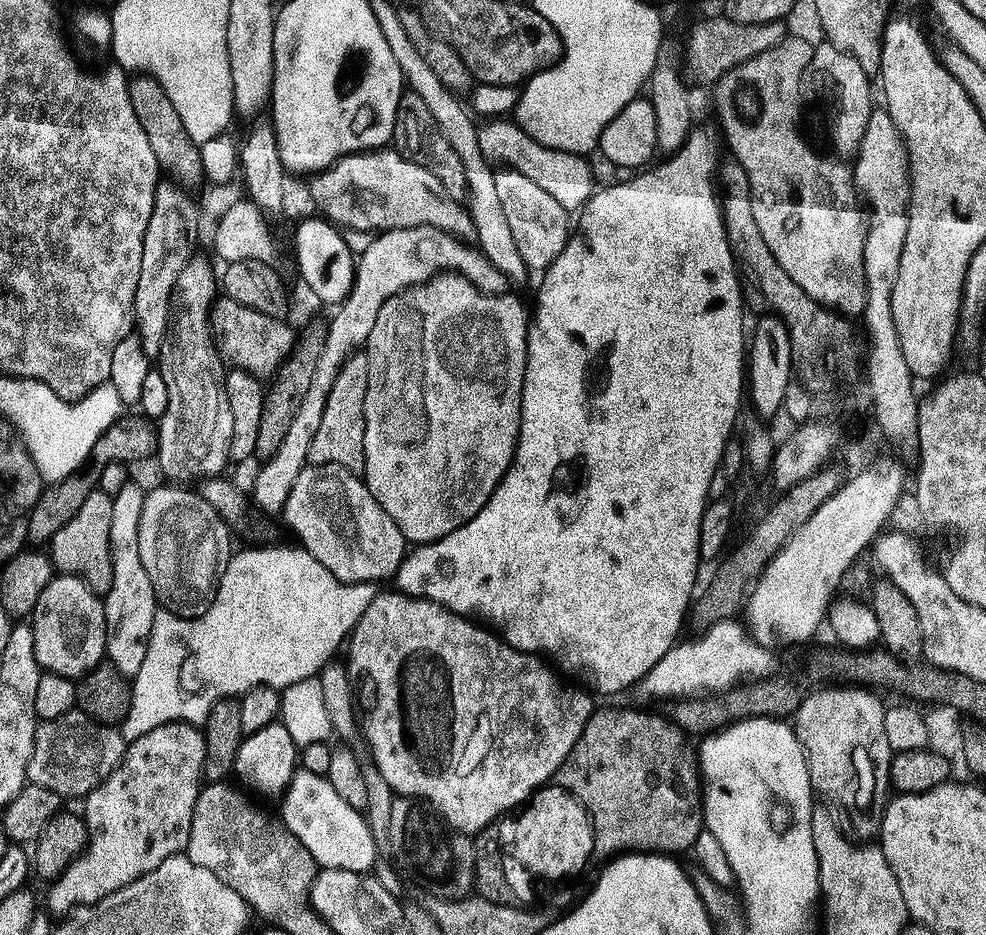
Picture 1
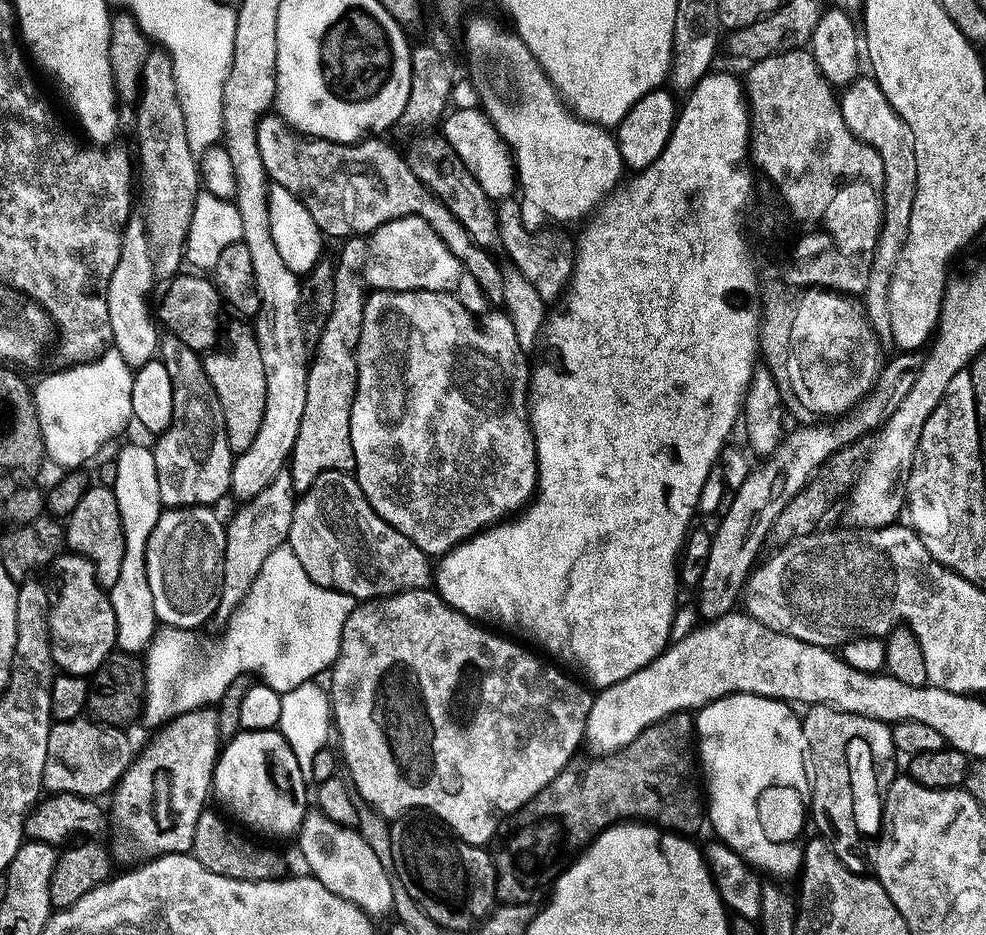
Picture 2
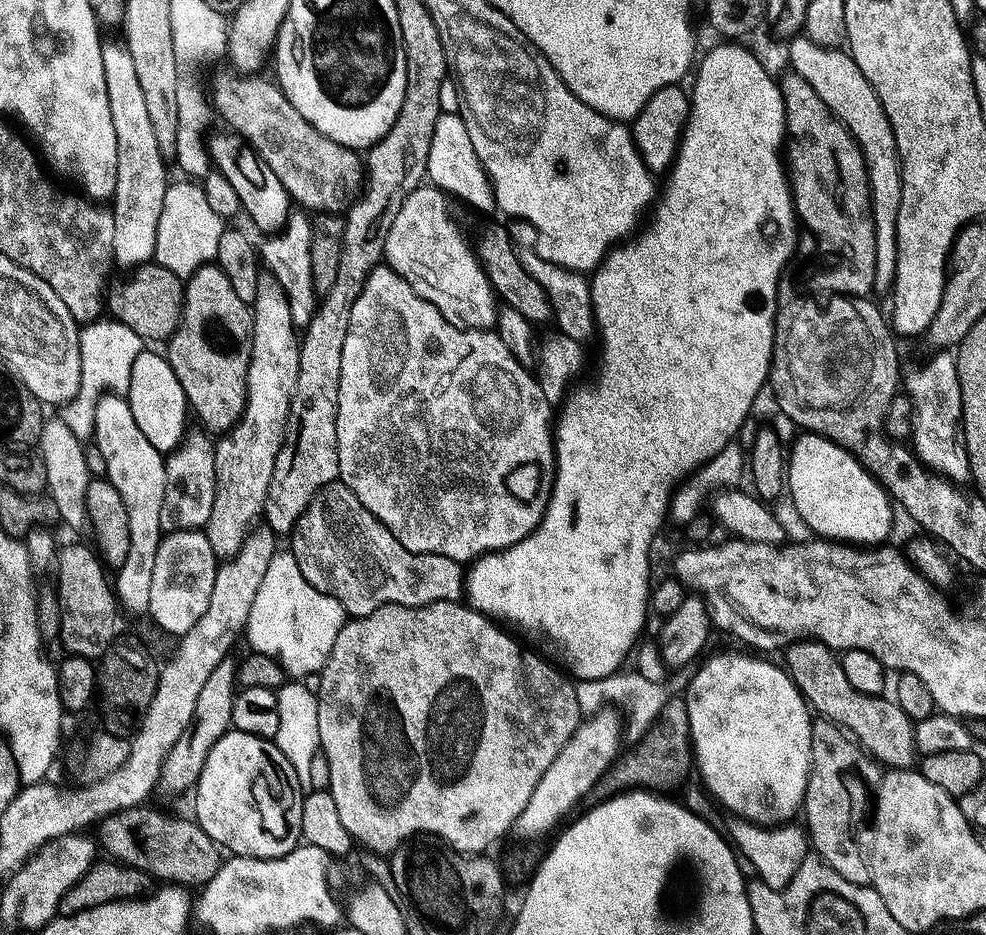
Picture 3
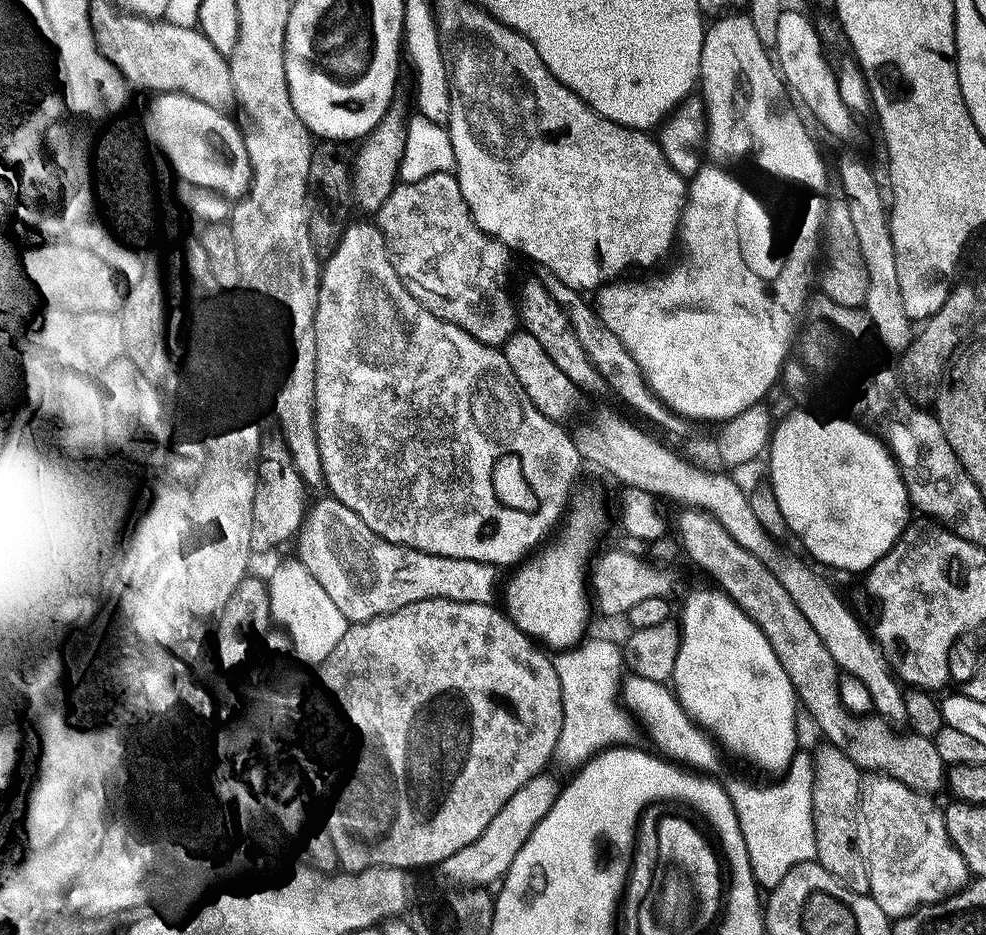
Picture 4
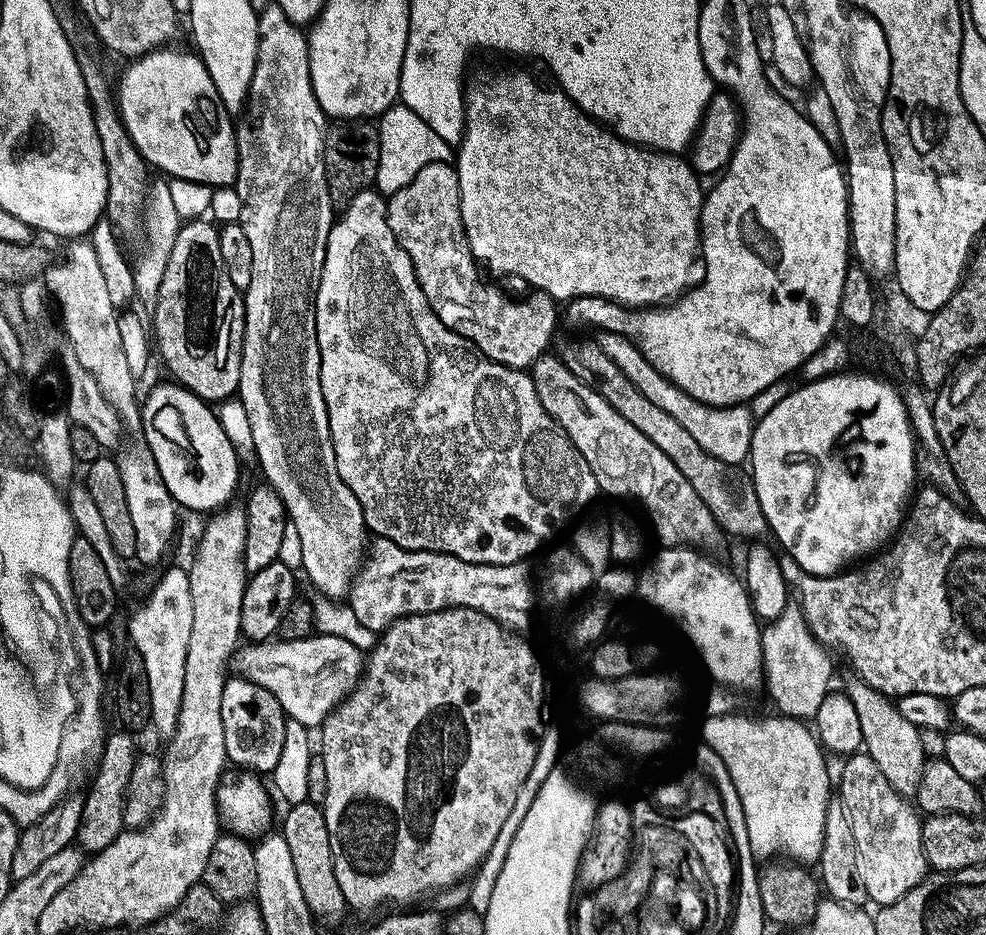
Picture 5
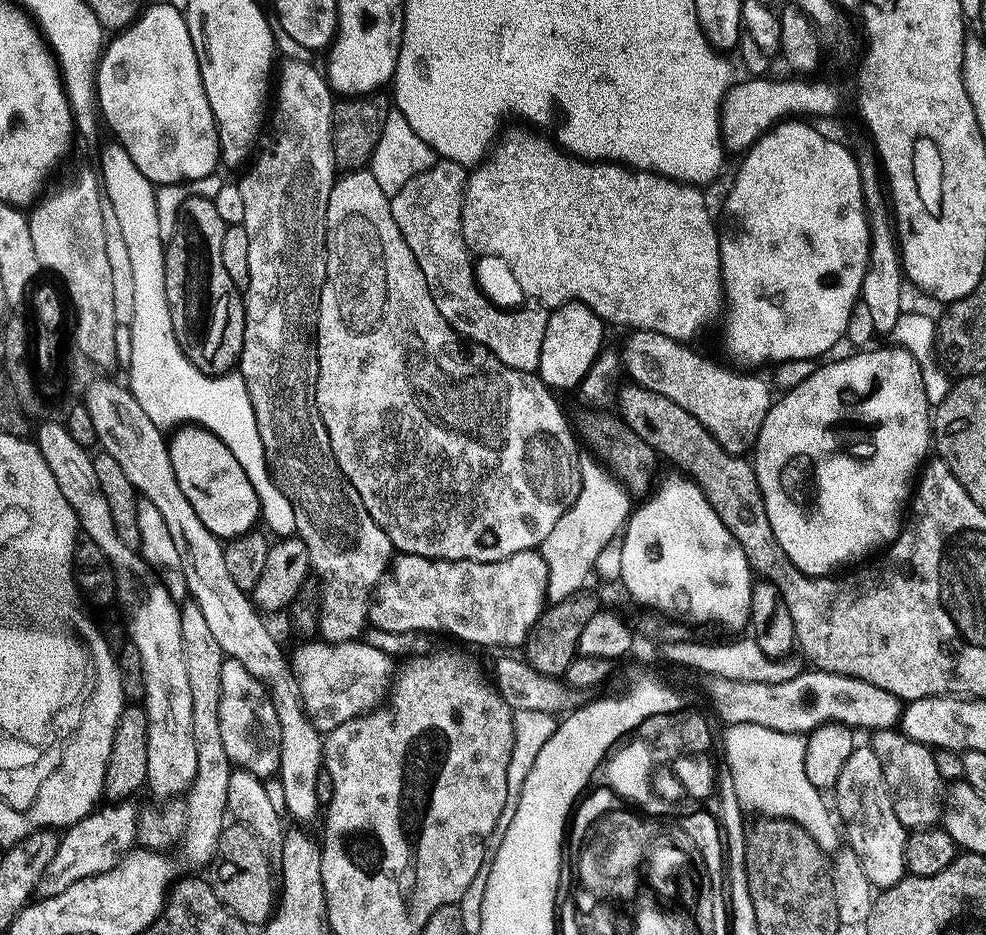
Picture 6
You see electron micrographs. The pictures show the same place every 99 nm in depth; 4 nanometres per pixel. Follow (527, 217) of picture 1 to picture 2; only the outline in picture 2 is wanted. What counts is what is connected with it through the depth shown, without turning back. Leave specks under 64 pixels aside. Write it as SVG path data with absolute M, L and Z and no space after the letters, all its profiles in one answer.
M512 202L505 203L503 207L499 209L502 248L508 251L515 270L527 278L530 286L538 290L538 294L542 294L544 303L549 306L555 305L555 300L557 299L557 303L567 293L568 286L572 282L572 275L576 269L577 245L564 230L544 232L541 236L535 236L534 233L528 232L527 226L522 221L515 220L516 208Z

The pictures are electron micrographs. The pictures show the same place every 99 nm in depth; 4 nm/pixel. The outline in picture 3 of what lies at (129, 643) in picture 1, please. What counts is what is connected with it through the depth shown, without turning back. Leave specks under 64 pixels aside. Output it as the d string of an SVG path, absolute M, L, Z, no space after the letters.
M108 394L96 408L96 448L104 459L106 478L122 494L126 514L130 514L130 554L126 566L115 573L116 598L125 613L145 616L150 613L150 602L156 595L154 566L158 566L158 550L164 541L162 530L162 502L166 498L166 456L150 446L146 434L134 422L134 410L120 394Z

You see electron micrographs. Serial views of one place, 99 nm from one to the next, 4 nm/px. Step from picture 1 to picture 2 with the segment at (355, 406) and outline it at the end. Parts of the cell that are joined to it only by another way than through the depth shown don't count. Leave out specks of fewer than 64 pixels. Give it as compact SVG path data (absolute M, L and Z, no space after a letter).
M364 238L347 241L341 247L344 249L336 264L334 314L330 316L330 322L314 348L314 359L308 369L306 408L290 459L292 486L300 494L308 492L322 474L348 472L354 464L350 442L350 414L356 397L357 356L360 353L366 303L364 271L369 245L369 241Z

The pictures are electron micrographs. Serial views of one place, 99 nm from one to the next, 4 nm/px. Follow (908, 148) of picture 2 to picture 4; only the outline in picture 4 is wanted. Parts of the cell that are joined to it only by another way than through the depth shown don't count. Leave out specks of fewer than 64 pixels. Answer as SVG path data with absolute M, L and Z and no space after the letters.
M786 10L781 14L778 46L774 51L774 56L778 61L784 83L794 93L795 99L805 109L808 107L816 115L816 120L822 127L829 128L834 135L841 136L844 140L852 140L859 134L860 128L856 125L857 117L842 100L837 69L828 65L828 60L824 57L823 42L820 41L815 26L802 13Z

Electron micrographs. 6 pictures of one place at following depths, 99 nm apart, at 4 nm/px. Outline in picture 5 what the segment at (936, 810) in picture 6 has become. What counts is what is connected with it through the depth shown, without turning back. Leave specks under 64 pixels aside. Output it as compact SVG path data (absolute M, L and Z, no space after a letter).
M856 678L853 681L853 684L846 688L846 695L854 702L858 718L862 722L863 751L870 758L874 758L874 762L878 762L878 770L882 770L886 782L890 782L890 786L899 796L915 797L924 781L926 763L920 737L921 729L906 722L899 707L889 697L874 690L862 679Z

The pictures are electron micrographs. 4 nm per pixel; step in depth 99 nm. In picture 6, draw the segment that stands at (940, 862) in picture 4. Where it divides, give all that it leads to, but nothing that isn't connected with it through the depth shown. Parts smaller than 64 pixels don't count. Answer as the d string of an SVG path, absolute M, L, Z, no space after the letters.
M871 746L857 747L856 752L850 754L850 762L846 762L842 778L838 778L834 795L834 808L842 821L847 847L858 854L862 870L866 870L866 878L870 878L872 887L883 890L898 886L898 882L909 875L906 850L910 832L902 826L902 822L898 822L891 795L882 790L878 754L874 754Z

